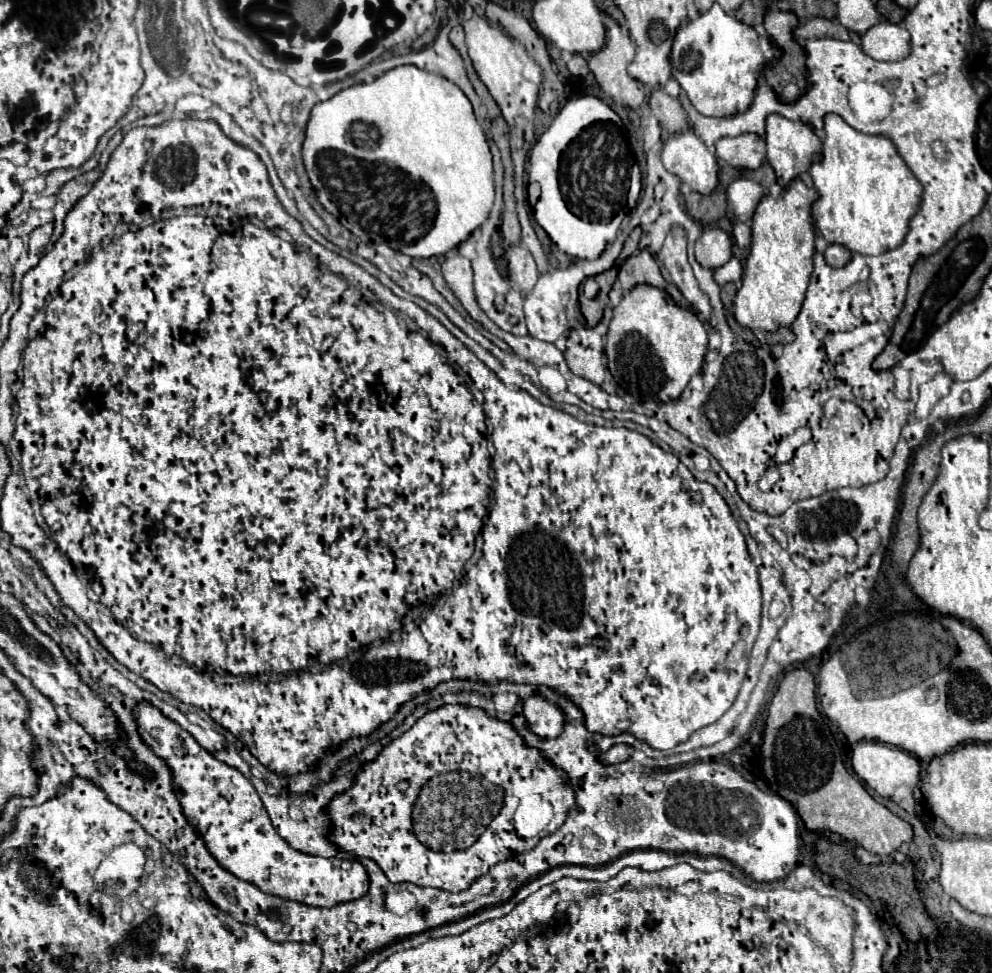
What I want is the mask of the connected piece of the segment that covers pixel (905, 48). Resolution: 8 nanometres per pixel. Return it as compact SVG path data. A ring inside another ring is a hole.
M884 20L862 34L862 50L874 60L898 62L910 54L910 34L906 28Z

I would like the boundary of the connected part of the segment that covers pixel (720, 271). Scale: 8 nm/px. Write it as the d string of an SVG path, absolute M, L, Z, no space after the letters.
M730 258L728 264L724 264L724 266L720 266L720 268L714 270L714 280L720 286L724 286L728 282L738 282L742 278L742 272L744 272L744 268L742 268L740 260L738 258Z

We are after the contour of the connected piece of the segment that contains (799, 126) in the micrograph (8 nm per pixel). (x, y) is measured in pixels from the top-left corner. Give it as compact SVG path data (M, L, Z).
M776 114L768 116L766 120L766 148L768 148L768 162L774 168L778 184L782 188L786 188L790 180L794 180L796 176L808 172L808 168L822 158L822 142L808 124L792 122Z

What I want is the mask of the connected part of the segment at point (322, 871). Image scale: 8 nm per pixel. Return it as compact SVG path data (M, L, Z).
M140 700L134 706L134 716L144 744L168 764L174 792L186 820L196 828L208 852L222 868L232 872L236 878L258 886L266 894L308 906L332 908L336 904L356 900L368 892L368 874L358 860L318 858L290 848L274 830L252 782L236 768L218 762L156 706Z

